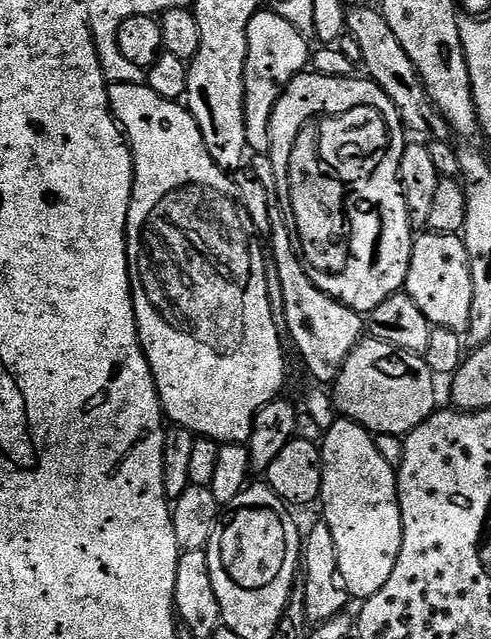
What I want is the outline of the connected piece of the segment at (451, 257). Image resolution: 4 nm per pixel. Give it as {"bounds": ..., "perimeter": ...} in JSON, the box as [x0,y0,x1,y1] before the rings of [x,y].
{"bounds":[405,231,473,335],"perimeter":[[[434,231],[418,234],[411,252],[411,270],[405,292],[417,303],[417,307],[421,307],[425,319],[429,319],[432,326],[449,328],[460,335],[466,334],[471,328],[473,311],[473,271],[471,252],[467,250],[462,236]]]}

